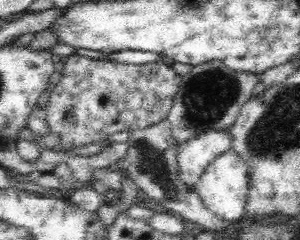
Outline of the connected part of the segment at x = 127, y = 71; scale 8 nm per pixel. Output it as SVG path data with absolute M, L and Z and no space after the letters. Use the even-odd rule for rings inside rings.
M73 54L68 56L61 74L61 80L50 92L51 95L44 107L49 132L57 134L61 138L60 144L63 149L69 151L85 146L85 144L101 143L115 132L123 130L133 132L137 128L147 128L147 126L157 124L157 122L167 118L181 82L182 77L165 64L123 64L107 59L92 60L85 56Z

